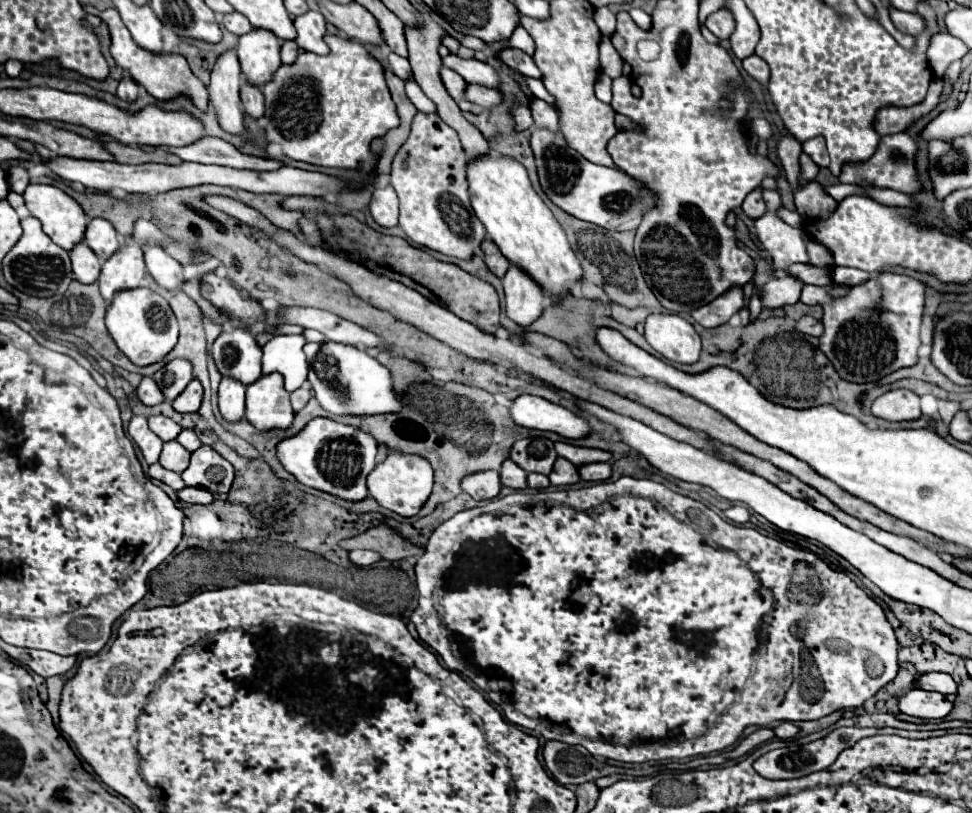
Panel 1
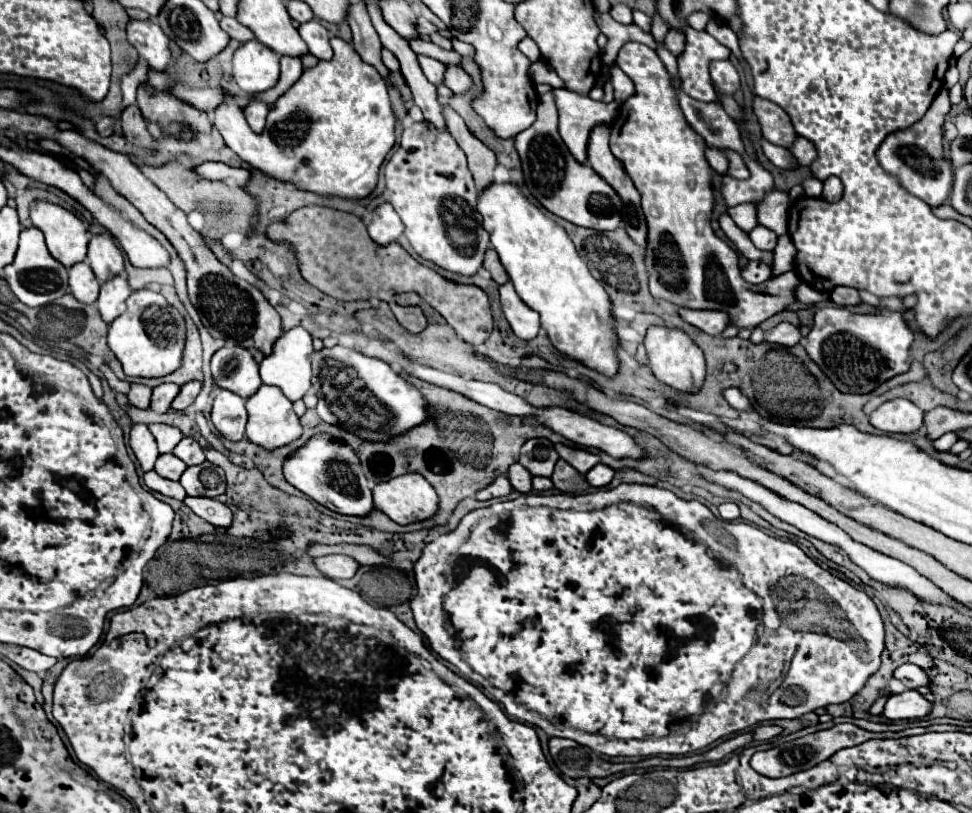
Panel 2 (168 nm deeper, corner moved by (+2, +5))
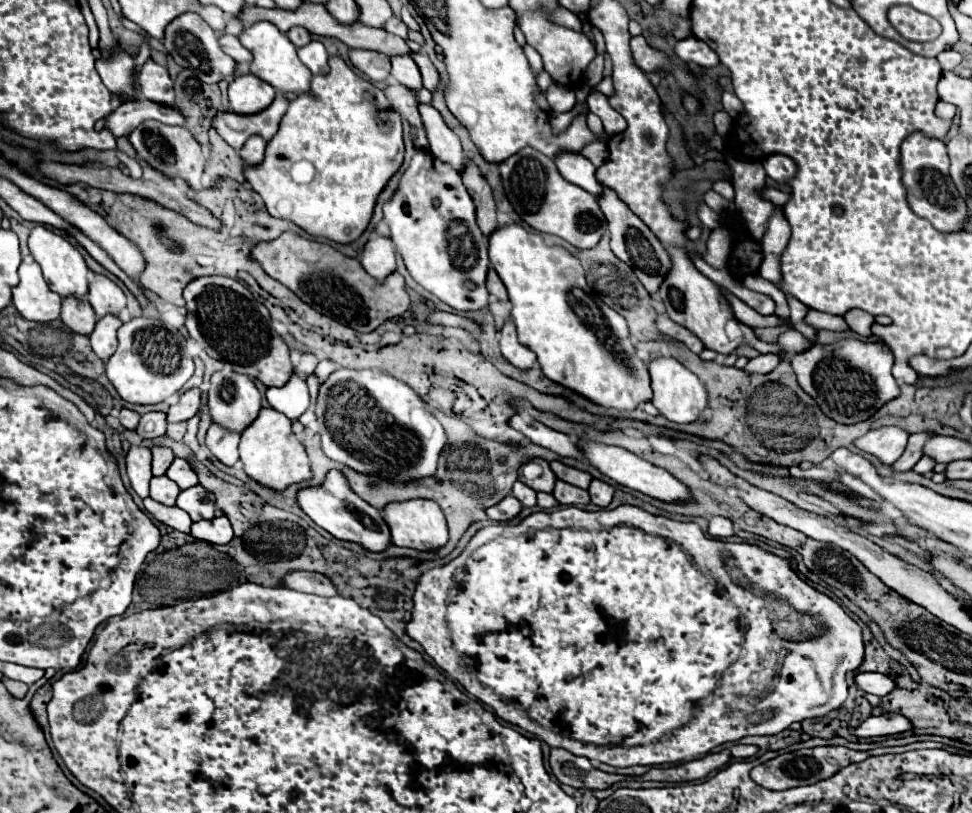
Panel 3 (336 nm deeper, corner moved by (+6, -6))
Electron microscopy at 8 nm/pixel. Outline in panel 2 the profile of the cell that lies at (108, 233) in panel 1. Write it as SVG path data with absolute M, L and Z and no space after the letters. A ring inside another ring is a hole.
M95 235L91 239L87 263L89 267L93 267L93 273L97 275L99 283L105 283L125 271L123 255L115 245L115 239L109 235Z

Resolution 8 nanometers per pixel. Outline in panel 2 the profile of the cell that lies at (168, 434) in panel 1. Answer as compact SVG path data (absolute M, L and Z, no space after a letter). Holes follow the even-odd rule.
M149 425L149 431L155 435L155 441L159 445L159 453L171 453L175 445L183 439L183 433L169 425Z

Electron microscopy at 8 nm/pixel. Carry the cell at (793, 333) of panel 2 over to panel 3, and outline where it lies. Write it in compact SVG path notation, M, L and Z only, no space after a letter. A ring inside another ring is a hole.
M759 354L757 358L753 358L753 360L749 360L749 364L745 366L745 370L747 372L757 372L757 374L767 374L767 372L771 372L777 364L779 364L779 354Z

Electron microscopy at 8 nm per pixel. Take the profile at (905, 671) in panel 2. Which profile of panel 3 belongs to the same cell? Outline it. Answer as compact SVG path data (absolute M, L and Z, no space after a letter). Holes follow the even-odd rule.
M863 672L855 676L855 682L861 690L865 690L867 694L875 694L875 696L887 696L897 684L885 676L885 674L875 674L875 672Z

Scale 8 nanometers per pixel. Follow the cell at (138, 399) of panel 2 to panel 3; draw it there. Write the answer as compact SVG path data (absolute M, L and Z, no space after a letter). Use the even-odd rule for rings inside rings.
M123 408L123 410L119 412L119 420L121 420L121 424L123 424L127 430L135 430L137 424L139 424L139 418L141 418L141 414L135 412L135 410Z

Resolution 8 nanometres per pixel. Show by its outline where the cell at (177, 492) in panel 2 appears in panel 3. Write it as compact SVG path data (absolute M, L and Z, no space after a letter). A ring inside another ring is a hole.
M145 498L145 500L143 500L143 506L147 508L147 512L149 512L155 520L159 520L159 522L163 522L163 524L179 530L179 532L189 532L189 528L191 528L191 518L187 516L185 510L181 510L181 508L177 508L177 506L159 504L159 502L153 500L153 498Z

